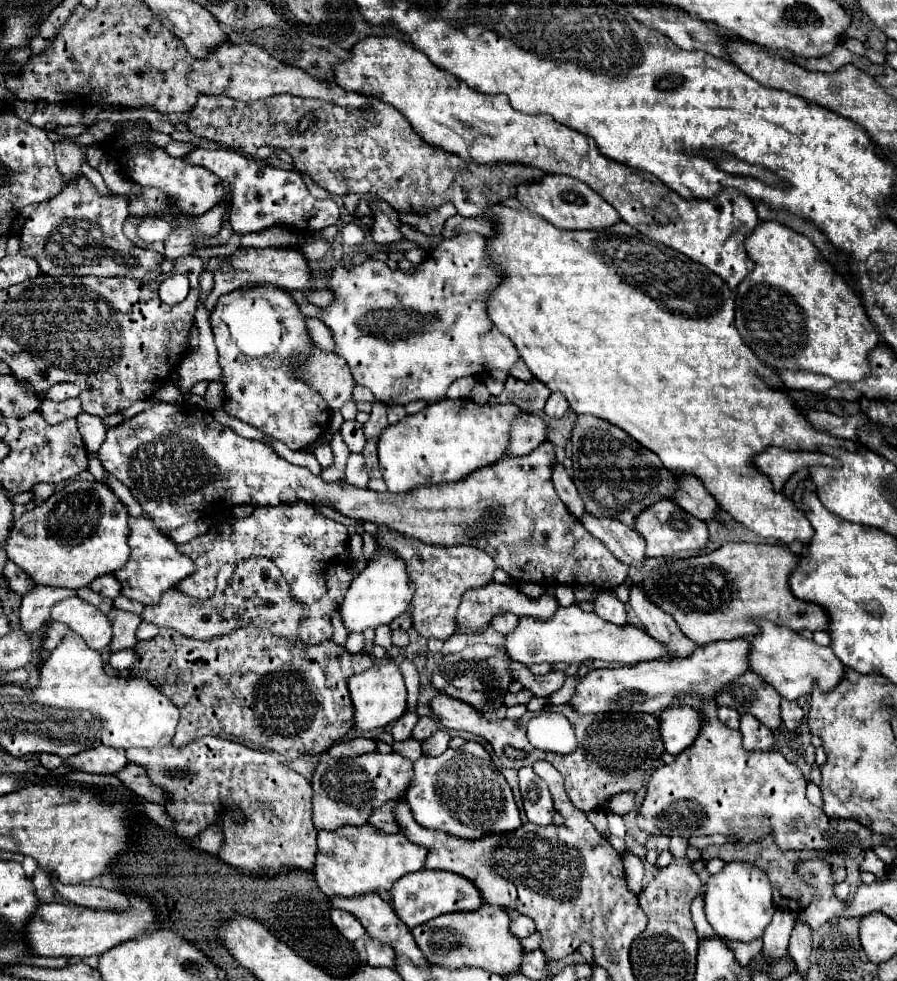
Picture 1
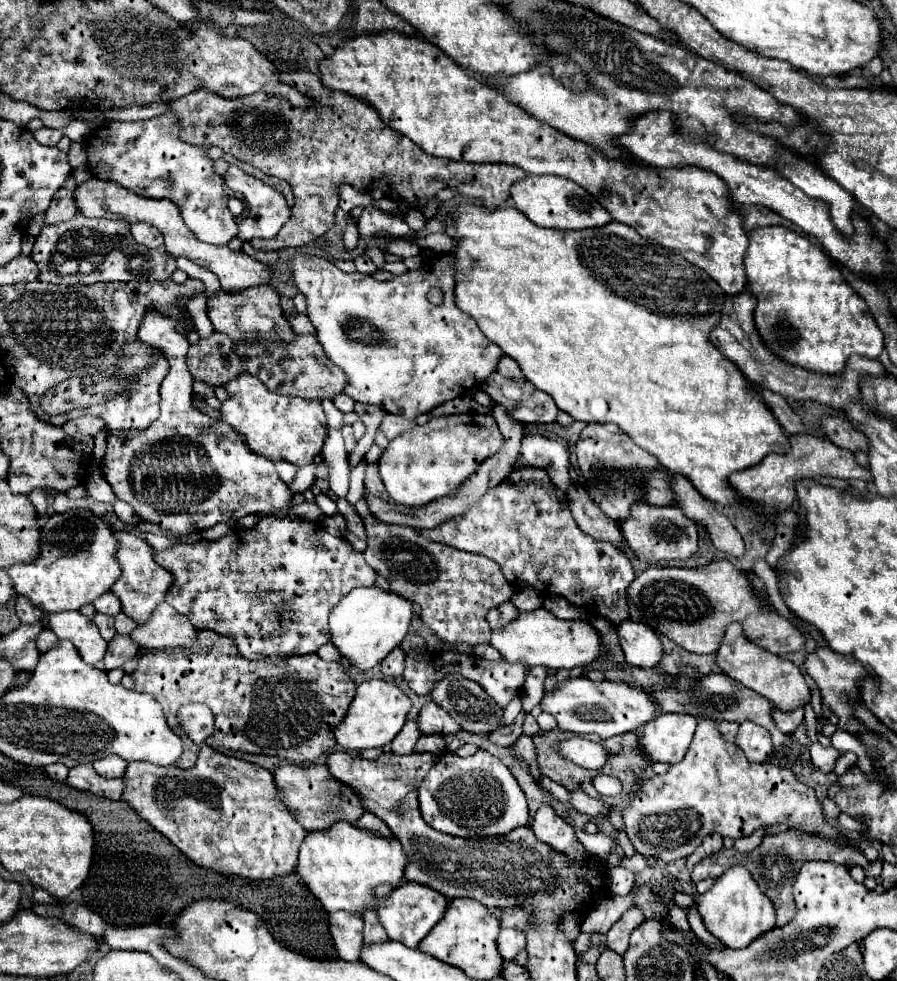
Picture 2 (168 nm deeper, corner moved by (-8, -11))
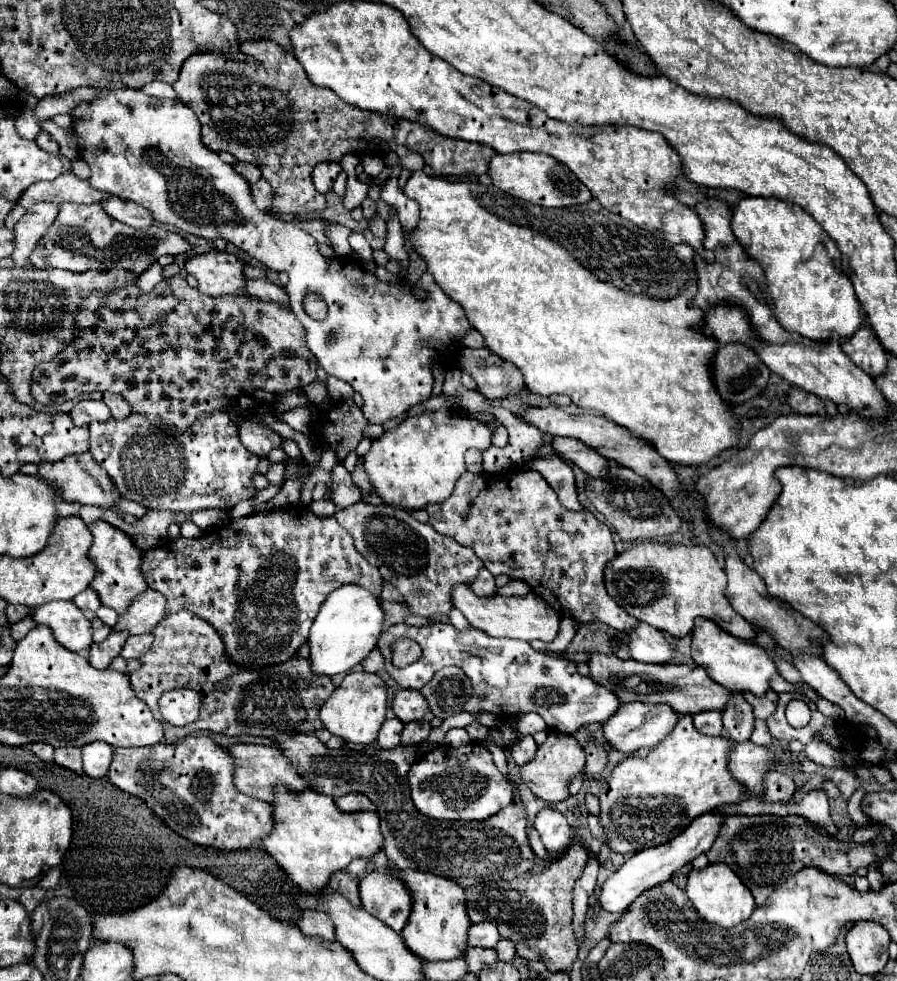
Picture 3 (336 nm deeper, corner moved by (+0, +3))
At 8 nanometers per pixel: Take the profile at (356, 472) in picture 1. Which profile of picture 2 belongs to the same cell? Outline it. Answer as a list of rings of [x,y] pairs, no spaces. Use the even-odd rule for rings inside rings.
[[[365,498],[355,504],[355,510],[367,528],[367,548],[363,552],[367,564],[387,578],[393,592],[407,596],[423,608],[421,620],[435,632],[435,636],[449,644],[489,644],[491,628],[485,616],[513,594],[513,586],[505,580],[499,564],[481,554],[423,540],[423,536],[409,526],[385,524],[369,512]]]

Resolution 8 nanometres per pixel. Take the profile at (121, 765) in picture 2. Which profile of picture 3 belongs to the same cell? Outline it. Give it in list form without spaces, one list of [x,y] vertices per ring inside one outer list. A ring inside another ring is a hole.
[[[89,742],[83,746],[83,772],[91,778],[103,778],[113,760],[113,746],[103,742]]]

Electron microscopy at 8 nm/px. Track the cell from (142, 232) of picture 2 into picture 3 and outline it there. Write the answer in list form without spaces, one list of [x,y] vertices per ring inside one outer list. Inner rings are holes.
[[[111,196],[109,200],[103,200],[101,206],[111,218],[115,218],[115,220],[127,224],[127,226],[147,228],[147,226],[153,224],[151,214],[147,214],[147,210],[143,210],[143,206],[139,206],[139,204],[131,202],[131,200],[123,200],[119,196]]]

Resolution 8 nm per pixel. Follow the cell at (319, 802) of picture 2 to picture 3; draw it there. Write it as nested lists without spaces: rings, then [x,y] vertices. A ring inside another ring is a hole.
[[[231,744],[227,748],[227,752],[235,758],[235,786],[237,786],[237,790],[251,798],[271,802],[275,796],[273,794],[275,784],[285,784],[295,792],[307,788],[307,782],[303,780],[301,774],[297,774],[295,766],[291,766],[291,762],[287,762],[287,758],[283,756],[283,752],[271,744]]]

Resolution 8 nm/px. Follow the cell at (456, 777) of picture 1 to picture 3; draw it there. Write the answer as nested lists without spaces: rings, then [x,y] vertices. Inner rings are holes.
[[[477,742],[459,746],[459,750],[437,746],[421,756],[409,770],[409,786],[415,808],[437,820],[487,820],[513,802],[511,782],[497,770],[491,754]]]

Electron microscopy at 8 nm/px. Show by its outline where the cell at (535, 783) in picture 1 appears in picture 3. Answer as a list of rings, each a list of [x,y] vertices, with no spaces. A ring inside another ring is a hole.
[[[543,808],[535,818],[535,830],[539,832],[545,848],[551,852],[551,856],[545,858],[545,866],[549,866],[551,862],[557,862],[559,860],[557,852],[569,844],[569,838],[573,832],[567,818],[557,810]]]

